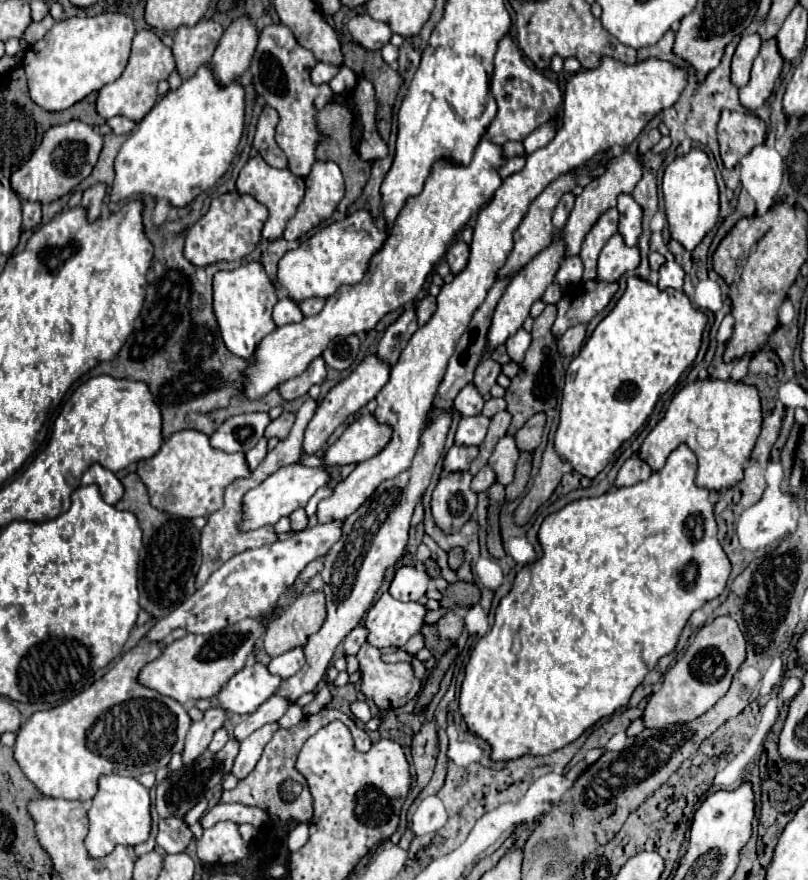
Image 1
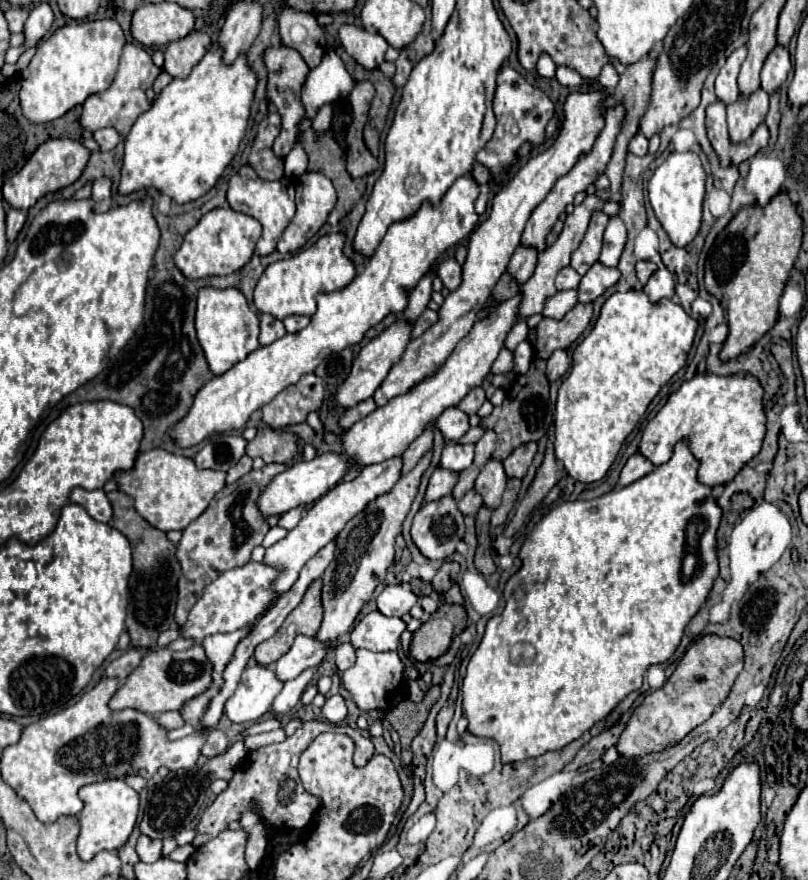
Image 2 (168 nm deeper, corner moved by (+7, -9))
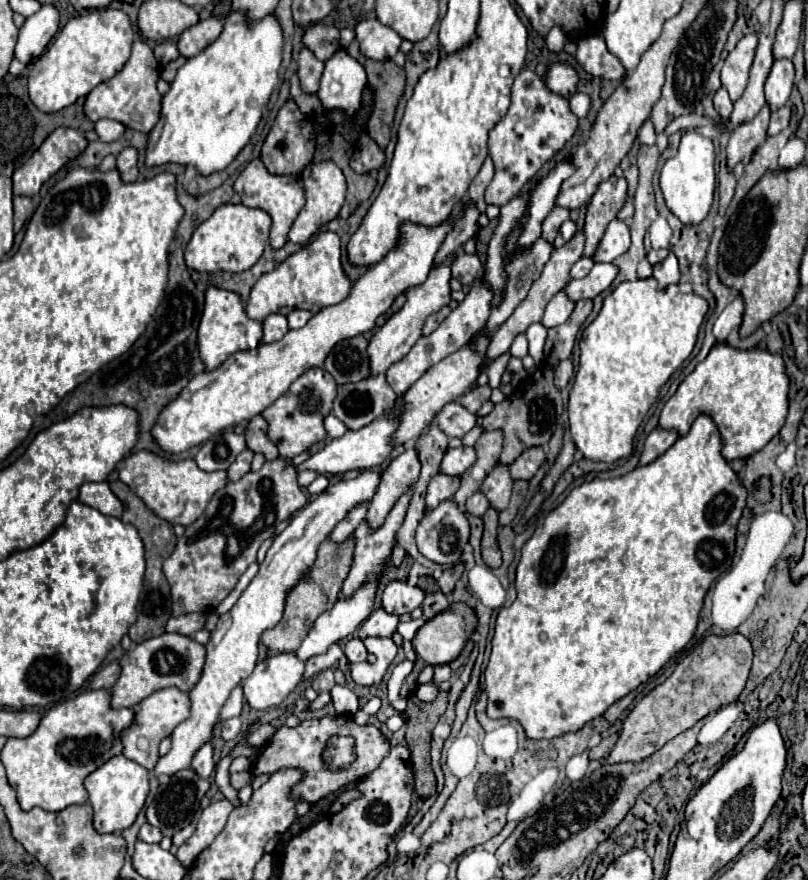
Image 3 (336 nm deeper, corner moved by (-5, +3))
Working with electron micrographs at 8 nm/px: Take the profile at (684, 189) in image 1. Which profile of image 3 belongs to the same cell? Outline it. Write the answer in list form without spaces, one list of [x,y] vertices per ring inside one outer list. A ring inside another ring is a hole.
[[[683,132],[679,150],[669,158],[659,174],[659,186],[665,196],[667,208],[685,224],[695,226],[709,214],[715,192],[715,148],[711,138],[699,136],[695,132]]]

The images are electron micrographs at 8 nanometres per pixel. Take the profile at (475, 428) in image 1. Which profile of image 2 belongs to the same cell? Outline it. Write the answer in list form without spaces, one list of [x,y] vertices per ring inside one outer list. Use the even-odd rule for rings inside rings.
[[[447,444],[441,454],[441,468],[451,472],[463,472],[473,462],[473,444]]]

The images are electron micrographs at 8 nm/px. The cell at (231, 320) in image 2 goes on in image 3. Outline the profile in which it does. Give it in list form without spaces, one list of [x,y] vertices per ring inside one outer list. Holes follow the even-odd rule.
[[[209,286],[207,290],[207,308],[203,310],[203,318],[199,324],[199,352],[207,370],[221,366],[231,354],[239,350],[257,348],[263,338],[263,324],[253,320],[245,312],[245,302],[237,292],[223,290],[217,286]]]

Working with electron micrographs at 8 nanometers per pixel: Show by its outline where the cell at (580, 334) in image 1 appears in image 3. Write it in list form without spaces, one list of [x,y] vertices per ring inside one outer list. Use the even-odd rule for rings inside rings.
[[[567,358],[555,370],[555,386],[565,388],[567,382],[571,380],[571,376],[573,376],[573,362],[571,362],[571,358]]]

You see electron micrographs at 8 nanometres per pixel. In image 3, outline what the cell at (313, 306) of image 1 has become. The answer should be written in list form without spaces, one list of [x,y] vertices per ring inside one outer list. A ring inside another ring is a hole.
[[[293,310],[293,312],[289,312],[289,316],[287,316],[289,328],[305,326],[311,320],[311,316],[313,316],[313,312],[309,312],[309,310]]]

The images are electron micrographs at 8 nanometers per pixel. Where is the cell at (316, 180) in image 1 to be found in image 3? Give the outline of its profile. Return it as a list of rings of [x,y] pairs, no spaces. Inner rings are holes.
[[[313,162],[313,164],[309,164],[309,166],[301,172],[301,178],[303,178],[307,202],[305,202],[303,210],[299,212],[297,220],[293,222],[289,236],[291,236],[291,242],[305,246],[305,244],[313,238],[313,234],[315,234],[323,224],[327,224],[329,220],[333,220],[333,218],[339,214],[339,210],[341,210],[341,206],[343,206],[343,202],[345,202],[347,184],[345,184],[343,172],[337,168],[335,162]]]

